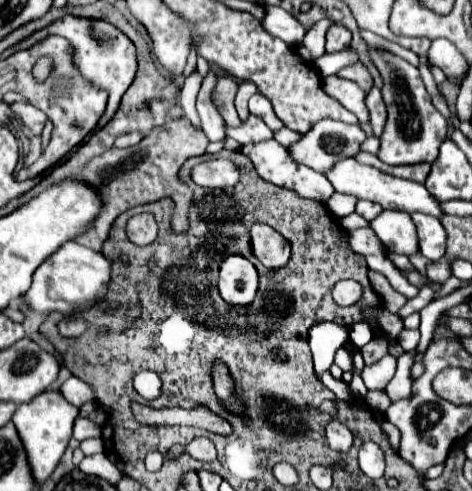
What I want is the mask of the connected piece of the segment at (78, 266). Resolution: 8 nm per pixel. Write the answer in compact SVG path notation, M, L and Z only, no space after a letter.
M66 242L38 266L38 270L34 272L32 286L24 296L36 312L58 310L62 314L72 314L76 310L90 308L98 300L102 300L108 282L110 282L110 260L106 260L102 254L94 254L94 250L78 242Z

